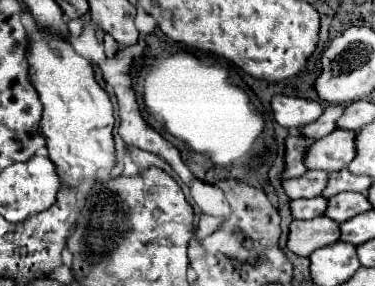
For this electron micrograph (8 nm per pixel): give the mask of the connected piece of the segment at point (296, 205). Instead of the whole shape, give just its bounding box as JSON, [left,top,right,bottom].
[291,197,327,219]

